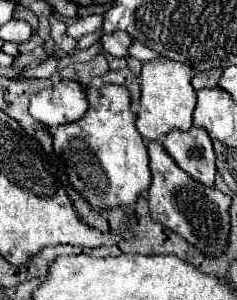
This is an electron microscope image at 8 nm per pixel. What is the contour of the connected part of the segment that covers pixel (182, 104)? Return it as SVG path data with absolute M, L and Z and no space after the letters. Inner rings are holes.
M170 59L144 63L142 75L140 75L142 99L140 99L140 111L138 111L138 123L136 123L136 127L144 139L160 141L172 129L188 131L192 127L196 91L190 85L190 79L192 79L192 69L188 69L188 65L180 65Z

